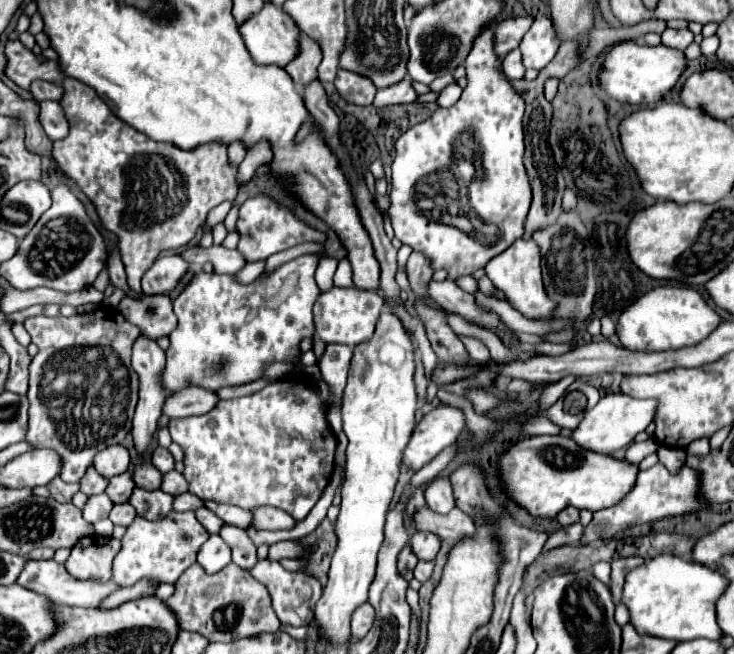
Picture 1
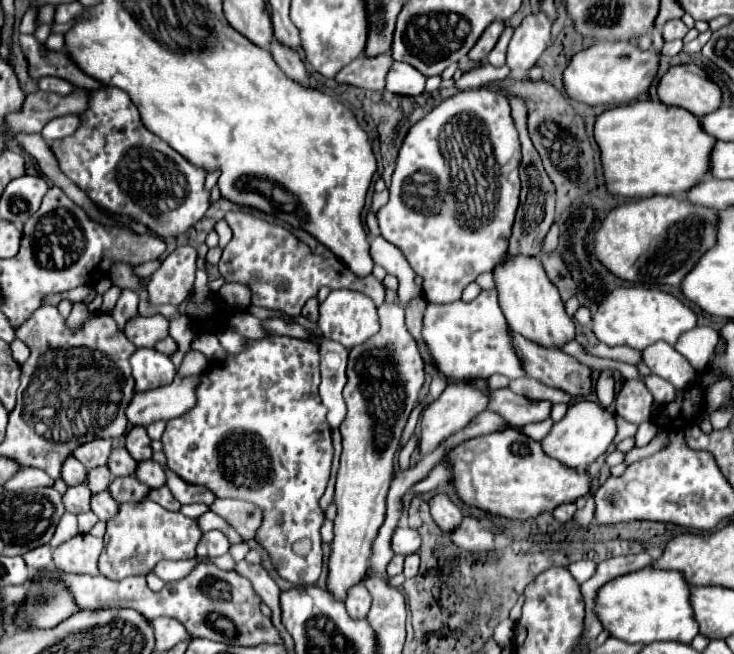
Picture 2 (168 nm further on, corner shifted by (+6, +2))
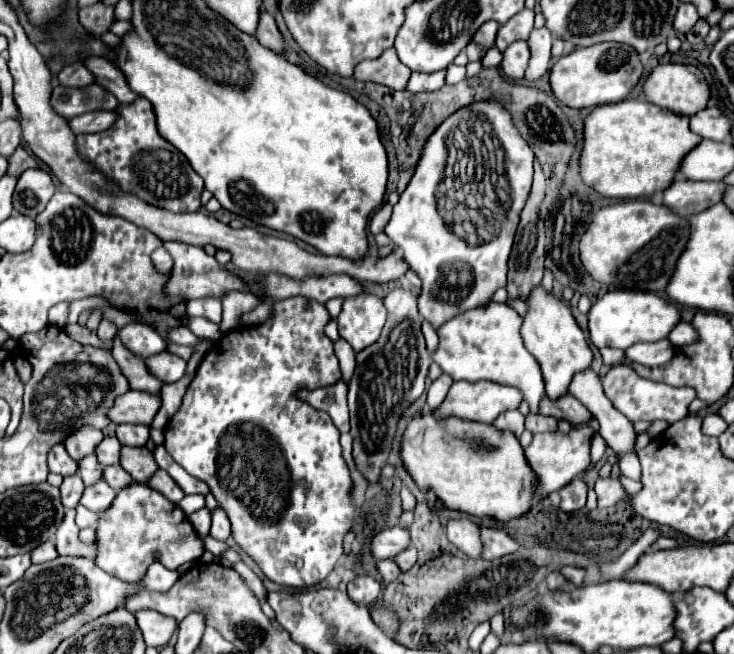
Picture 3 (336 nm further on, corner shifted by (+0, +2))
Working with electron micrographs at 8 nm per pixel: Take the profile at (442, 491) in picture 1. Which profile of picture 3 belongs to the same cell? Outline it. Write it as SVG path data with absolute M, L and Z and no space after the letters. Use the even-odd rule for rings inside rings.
M464 517L448 519L446 535L466 555L470 555L474 559L480 557L480 551L482 551L480 533L478 533L478 525L472 519L464 519Z

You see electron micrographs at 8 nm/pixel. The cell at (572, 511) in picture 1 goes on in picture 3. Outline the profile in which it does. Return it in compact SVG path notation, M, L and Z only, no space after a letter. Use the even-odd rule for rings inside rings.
M580 477L572 479L572 483L568 483L568 487L560 489L560 497L562 497L560 509L566 513L582 509L586 505L586 491L588 491L588 487Z

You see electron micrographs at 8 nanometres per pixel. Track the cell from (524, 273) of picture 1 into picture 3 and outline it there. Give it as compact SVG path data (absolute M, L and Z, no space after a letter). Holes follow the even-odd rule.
M542 285L532 289L532 295L526 299L528 311L524 315L522 325L522 339L524 347L536 357L540 363L544 383L546 383L546 395L550 399L556 399L560 395L568 393L568 385L572 381L572 375L576 371L584 371L592 363L592 351L590 345L578 327L576 319L572 317L570 305L562 299L558 299L554 293L548 293Z

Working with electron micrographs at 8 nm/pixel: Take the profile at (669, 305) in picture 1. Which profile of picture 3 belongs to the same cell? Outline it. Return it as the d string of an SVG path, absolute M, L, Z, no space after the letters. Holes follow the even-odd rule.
M618 289L606 293L602 299L598 299L590 313L588 313L588 329L590 339L596 347L618 347L628 349L636 343L654 343L660 339L666 339L668 333L682 321L680 309L670 303L668 299L658 297L656 293L646 291L628 291Z

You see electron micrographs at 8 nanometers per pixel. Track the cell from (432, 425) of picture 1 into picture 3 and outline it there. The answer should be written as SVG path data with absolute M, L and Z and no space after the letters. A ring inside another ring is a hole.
M454 381L434 415L436 419L460 417L478 423L492 423L502 411L516 409L520 401L522 393L508 385L492 381Z

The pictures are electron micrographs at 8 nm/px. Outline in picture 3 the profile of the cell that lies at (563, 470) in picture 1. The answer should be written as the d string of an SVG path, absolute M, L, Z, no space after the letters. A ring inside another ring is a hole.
M420 415L414 417L406 427L406 433L402 437L402 459L418 487L434 489L442 503L454 511L464 511L474 517L510 521L526 515L532 505L540 501L540 495L536 493L538 483L534 483L534 471L532 467L528 467L524 459L524 447L520 445L518 437L512 435L512 431L500 431L492 425L462 419L436 421L432 415Z

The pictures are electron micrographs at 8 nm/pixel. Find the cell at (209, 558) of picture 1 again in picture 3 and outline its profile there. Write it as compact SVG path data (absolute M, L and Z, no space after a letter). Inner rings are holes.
M222 509L212 511L212 529L210 535L218 541L226 541L232 535L232 527L228 523L228 515Z

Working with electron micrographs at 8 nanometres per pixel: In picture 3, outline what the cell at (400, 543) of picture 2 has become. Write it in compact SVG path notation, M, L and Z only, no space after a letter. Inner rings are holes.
M392 527L380 531L372 539L372 555L376 559L392 559L396 553L410 547L410 533L404 527Z

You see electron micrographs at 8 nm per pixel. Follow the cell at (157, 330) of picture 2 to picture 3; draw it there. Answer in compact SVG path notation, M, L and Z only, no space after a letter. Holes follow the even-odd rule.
M132 323L132 325L126 325L126 327L118 329L118 335L120 335L122 343L132 353L136 353L142 359L146 359L150 355L156 355L156 353L160 353L160 351L166 349L164 337L158 335L150 325Z

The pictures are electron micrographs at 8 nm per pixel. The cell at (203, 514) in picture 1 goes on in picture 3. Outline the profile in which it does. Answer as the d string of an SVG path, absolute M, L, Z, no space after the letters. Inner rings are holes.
M186 495L180 503L178 503L178 507L186 513L186 515L192 515L194 511L198 511L198 509L202 509L206 503L204 503L204 497L202 495Z

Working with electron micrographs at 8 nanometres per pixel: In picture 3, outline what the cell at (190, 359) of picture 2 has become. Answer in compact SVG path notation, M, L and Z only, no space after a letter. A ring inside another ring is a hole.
M184 375L176 383L170 383L170 385L162 387L162 407L160 407L160 411L156 413L156 417L150 425L152 429L164 429L166 427L168 419L172 419L172 415L180 409L180 403L184 399L182 395L186 393L192 379L194 379L194 375Z

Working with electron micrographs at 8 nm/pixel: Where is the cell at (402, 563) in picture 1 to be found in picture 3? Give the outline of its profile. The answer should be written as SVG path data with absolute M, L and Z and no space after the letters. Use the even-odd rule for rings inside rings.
M394 559L378 561L378 571L382 573L384 583L390 583L390 581L394 581L400 575L400 567L396 567L396 561Z

